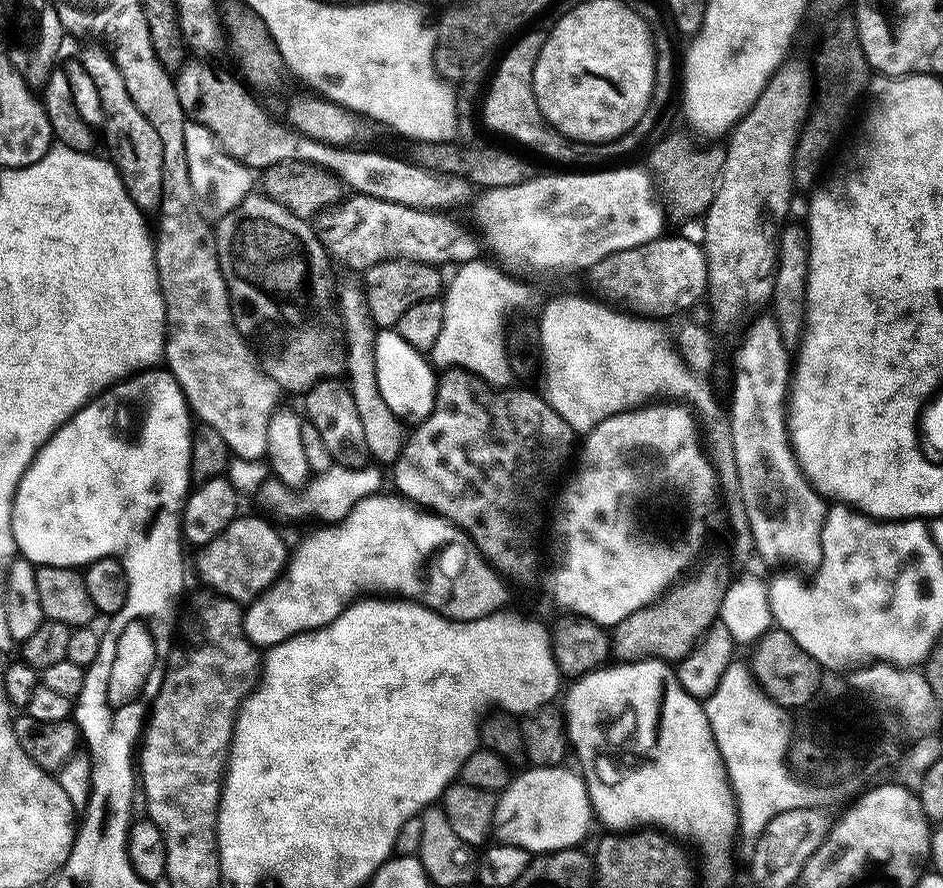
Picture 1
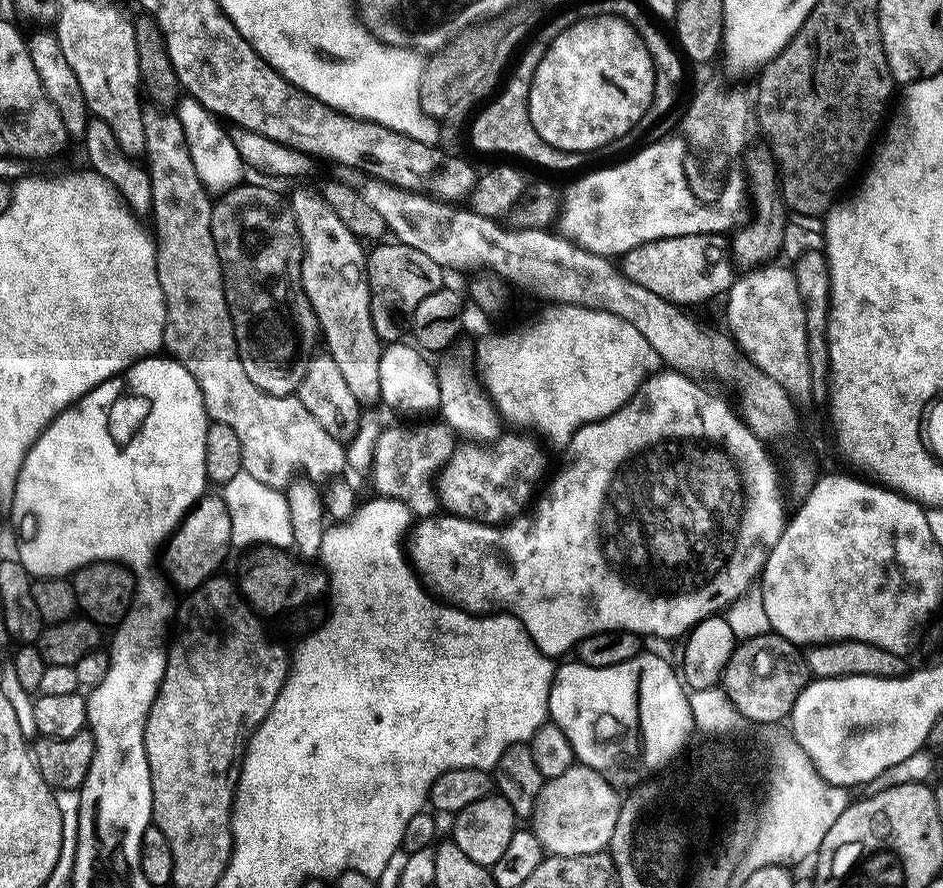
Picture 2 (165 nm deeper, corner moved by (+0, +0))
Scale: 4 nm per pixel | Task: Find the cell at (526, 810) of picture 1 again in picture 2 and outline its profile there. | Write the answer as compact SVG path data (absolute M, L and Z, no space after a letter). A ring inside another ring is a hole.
M579 762L573 764L566 774L558 774L558 778L545 780L544 788L536 800L536 810L532 822L534 831L545 853L554 856L573 856L574 854L594 854L605 851L611 845L614 826L618 822L622 796L613 788L610 781L602 778L592 768L587 768Z

